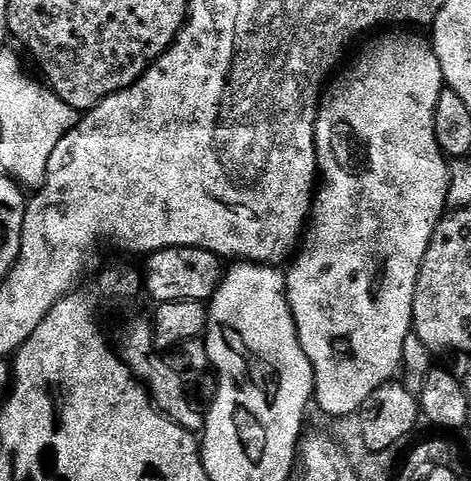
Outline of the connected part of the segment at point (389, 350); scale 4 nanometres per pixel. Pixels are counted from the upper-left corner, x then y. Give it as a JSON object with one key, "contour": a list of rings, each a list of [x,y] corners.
{"contour":[[[398,29],[393,33],[382,33],[374,37],[379,37],[379,39],[371,38],[369,40],[371,43],[359,53],[358,60],[342,76],[339,74],[325,88],[318,108],[316,153],[318,154],[320,186],[314,197],[312,222],[305,232],[300,254],[289,264],[289,266],[291,265],[290,271],[285,272],[285,277],[286,296],[290,302],[292,317],[296,321],[296,333],[300,337],[300,345],[304,349],[308,361],[312,361],[314,366],[313,402],[316,407],[318,403],[319,409],[326,415],[357,416],[358,412],[362,410],[364,401],[368,401],[368,397],[372,397],[372,393],[376,393],[376,389],[380,389],[380,385],[391,382],[397,376],[394,374],[397,373],[398,366],[402,363],[402,354],[406,351],[406,338],[411,338],[414,326],[412,305],[414,304],[420,265],[424,261],[424,253],[428,253],[428,245],[432,241],[436,225],[448,210],[446,198],[450,188],[450,167],[447,156],[443,155],[442,150],[436,145],[436,133],[434,132],[434,106],[436,97],[440,97],[440,93],[444,89],[444,80],[440,61],[436,57],[431,40],[427,36],[425,39],[422,35],[425,34],[415,33],[410,29]]]}

